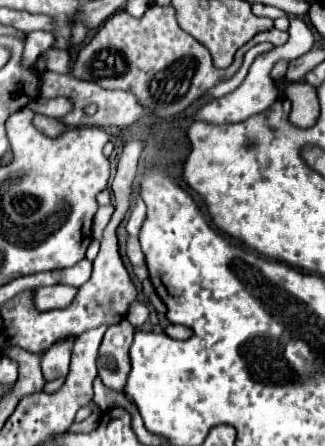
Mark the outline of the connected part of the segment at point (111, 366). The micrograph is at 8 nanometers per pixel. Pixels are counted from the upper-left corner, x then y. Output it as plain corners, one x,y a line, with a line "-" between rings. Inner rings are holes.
122,320
120,324
106,330
102,346
98,350
98,376
108,388
118,392
124,390
126,378
130,374
128,350
132,346
132,336
134,326
128,320

